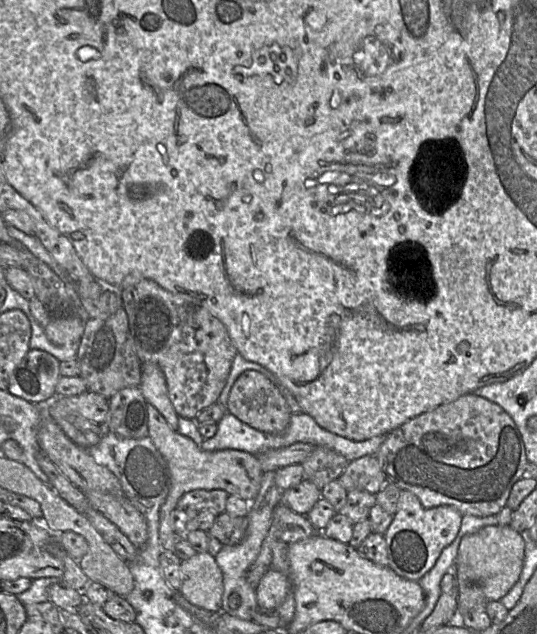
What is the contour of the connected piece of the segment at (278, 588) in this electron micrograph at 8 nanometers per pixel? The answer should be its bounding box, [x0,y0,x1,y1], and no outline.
[255,569,290,611]

